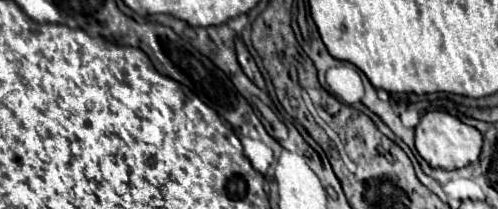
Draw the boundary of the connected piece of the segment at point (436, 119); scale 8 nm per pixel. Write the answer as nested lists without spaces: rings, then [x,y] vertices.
[[[430,111],[420,119],[416,127],[416,151],[430,167],[454,171],[454,169],[462,169],[478,161],[480,151],[482,151],[482,135],[478,129],[464,125],[460,119],[448,113]]]

